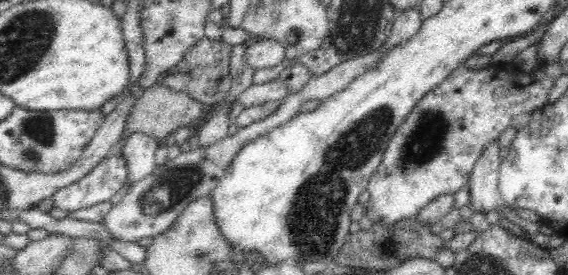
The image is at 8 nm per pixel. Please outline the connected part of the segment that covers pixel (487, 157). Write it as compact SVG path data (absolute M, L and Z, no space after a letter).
M493 141L483 150L474 165L467 185L470 193L469 206L474 213L486 215L489 211L504 207L505 203L498 190L502 155L497 141Z

